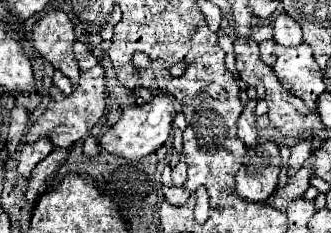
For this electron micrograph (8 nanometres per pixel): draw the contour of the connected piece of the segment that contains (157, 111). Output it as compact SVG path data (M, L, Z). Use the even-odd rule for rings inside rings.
M157 95L153 97L149 103L145 105L131 105L123 109L121 119L107 131L101 135L99 143L105 151L123 157L123 159L143 159L145 155L153 153L155 149L159 149L171 131L171 121L175 117L175 109L169 101L167 95Z

